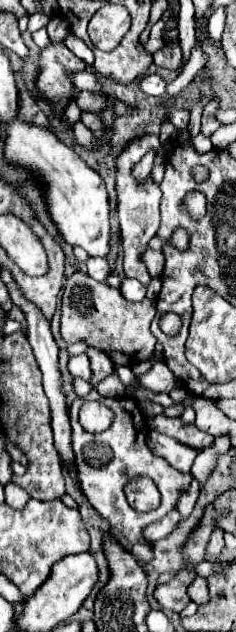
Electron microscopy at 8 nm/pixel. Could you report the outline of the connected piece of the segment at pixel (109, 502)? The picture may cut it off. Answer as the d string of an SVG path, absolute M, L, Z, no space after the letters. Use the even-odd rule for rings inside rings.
M94 389L88 393L86 399L104 403L106 407L110 407L114 411L116 419L114 419L110 429L106 429L102 433L88 433L78 423L78 409L82 405L82 399L74 399L72 405L70 405L72 449L74 449L74 459L76 459L76 467L78 467L78 479L80 479L80 485L82 485L82 493L92 503L92 507L118 533L122 533L132 543L132 553L146 563L146 561L152 559L152 551L150 551L150 545L142 539L142 529L148 523L162 519L170 511L168 507L176 509L182 491L186 491L190 487L193 477L192 475L184 475L180 471L174 471L174 467L170 467L164 459L160 459L158 455L154 455L150 451L148 435L146 435L146 423L144 423L146 419L142 415L140 407L136 403L132 403L132 399L104 399ZM126 475L150 475L150 479L156 483L156 487L162 495L162 503L156 511L138 513L128 505L126 495L124 495L124 487L128 483Z

